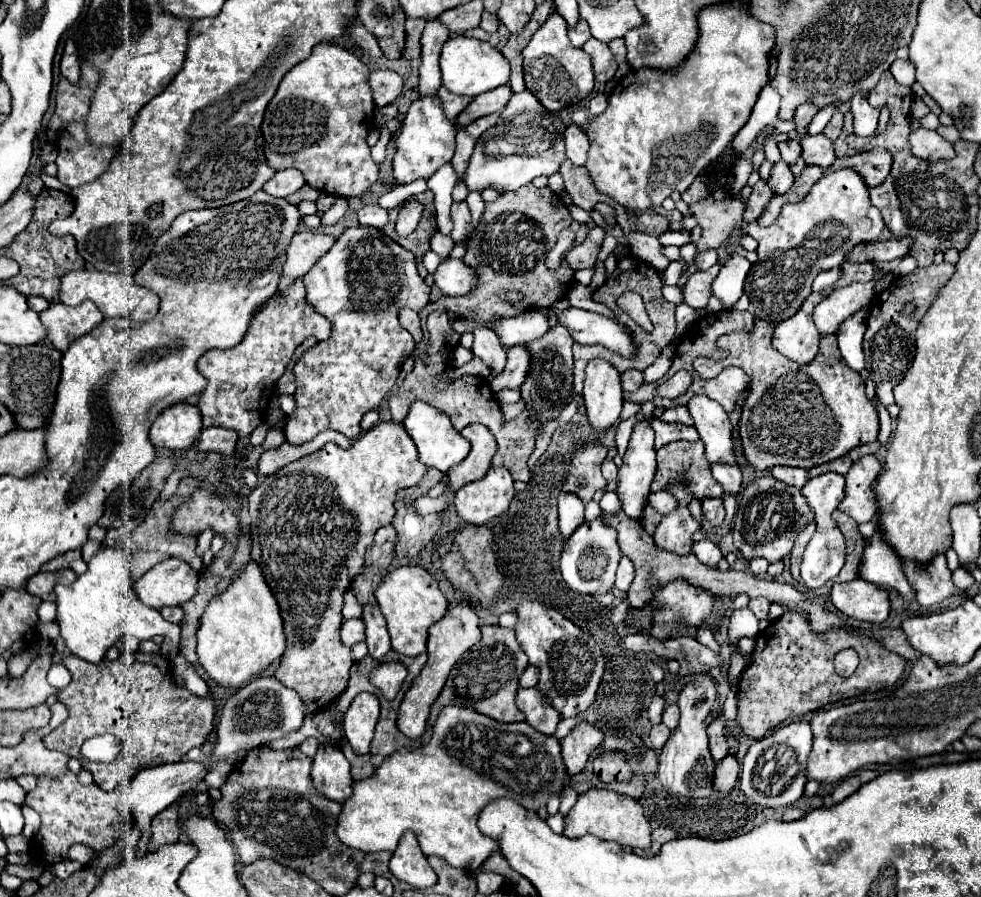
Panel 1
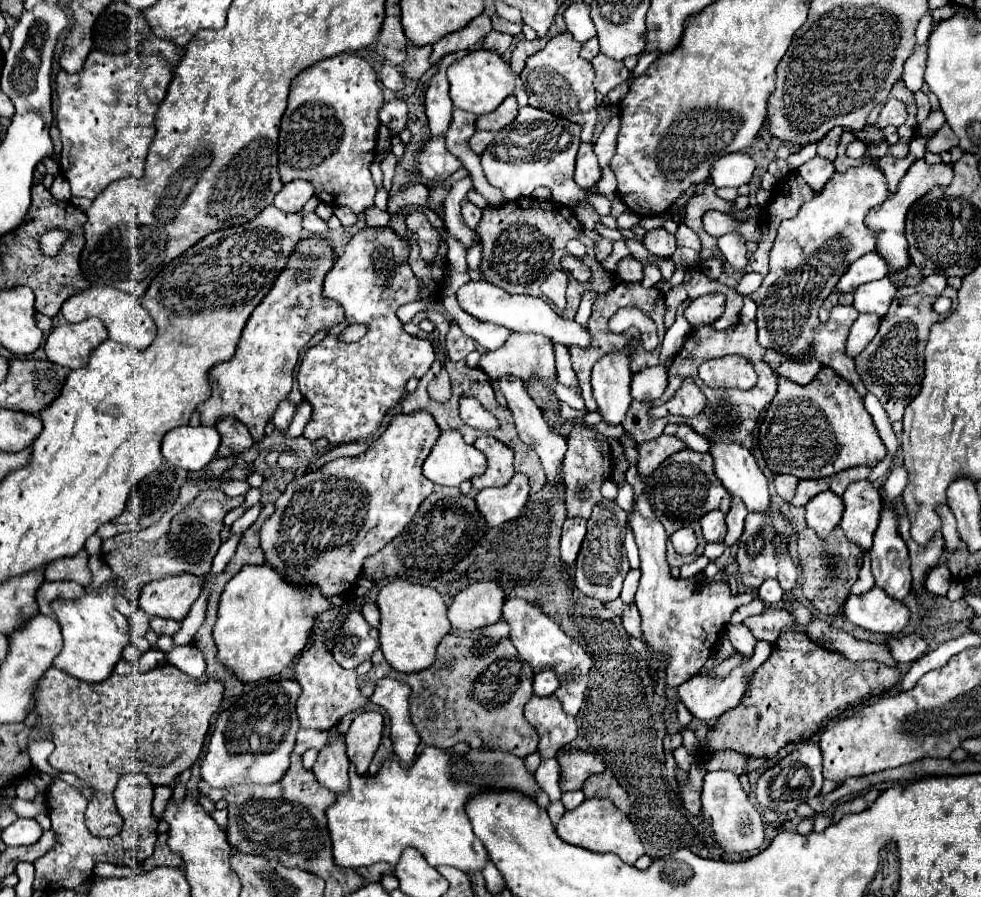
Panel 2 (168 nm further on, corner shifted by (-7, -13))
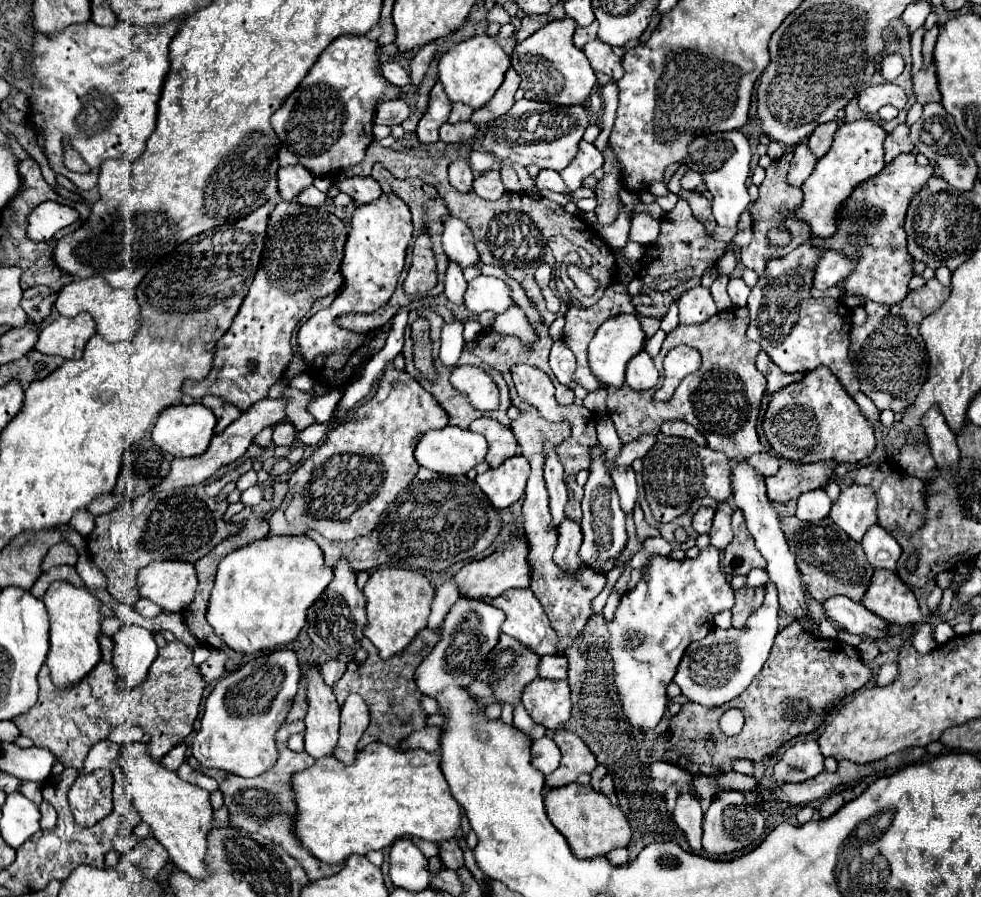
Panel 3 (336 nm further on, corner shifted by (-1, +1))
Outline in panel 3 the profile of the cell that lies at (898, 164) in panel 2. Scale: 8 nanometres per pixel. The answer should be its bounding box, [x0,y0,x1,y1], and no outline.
[885,123,913,163]

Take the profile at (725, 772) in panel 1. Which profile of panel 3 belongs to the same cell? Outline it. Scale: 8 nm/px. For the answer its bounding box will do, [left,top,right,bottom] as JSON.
[703,791,763,855]

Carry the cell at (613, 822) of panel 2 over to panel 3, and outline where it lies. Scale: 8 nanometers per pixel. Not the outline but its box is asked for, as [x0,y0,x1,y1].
[545,783,631,859]

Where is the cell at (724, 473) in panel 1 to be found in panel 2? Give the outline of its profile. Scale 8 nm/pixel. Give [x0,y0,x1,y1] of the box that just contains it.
[725,495,747,547]

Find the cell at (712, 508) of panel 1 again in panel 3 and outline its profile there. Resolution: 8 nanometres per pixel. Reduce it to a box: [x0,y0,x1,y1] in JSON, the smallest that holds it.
[693,507,715,533]

